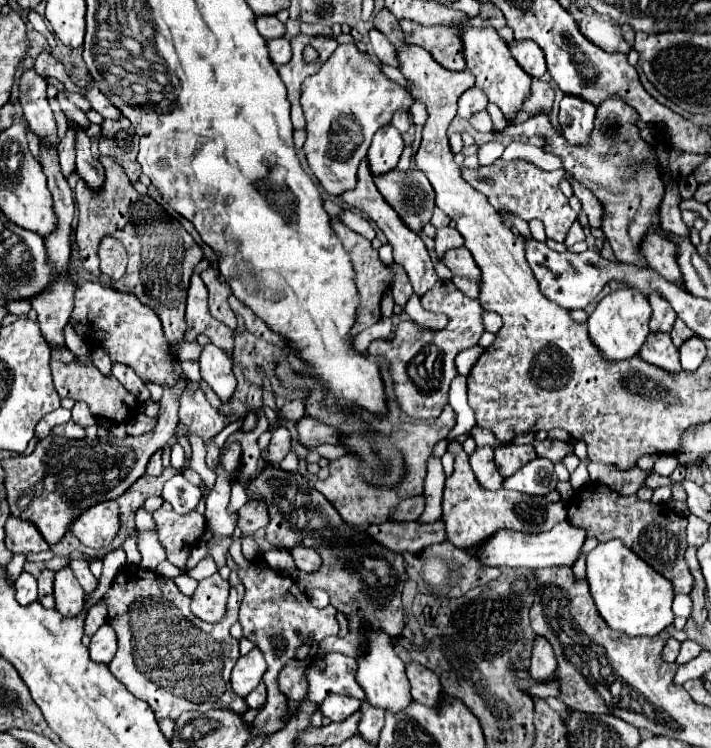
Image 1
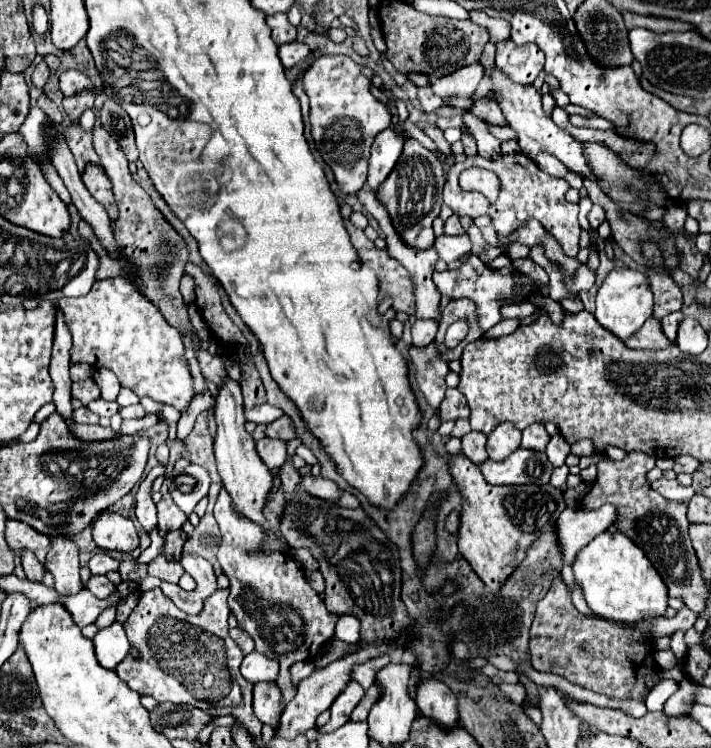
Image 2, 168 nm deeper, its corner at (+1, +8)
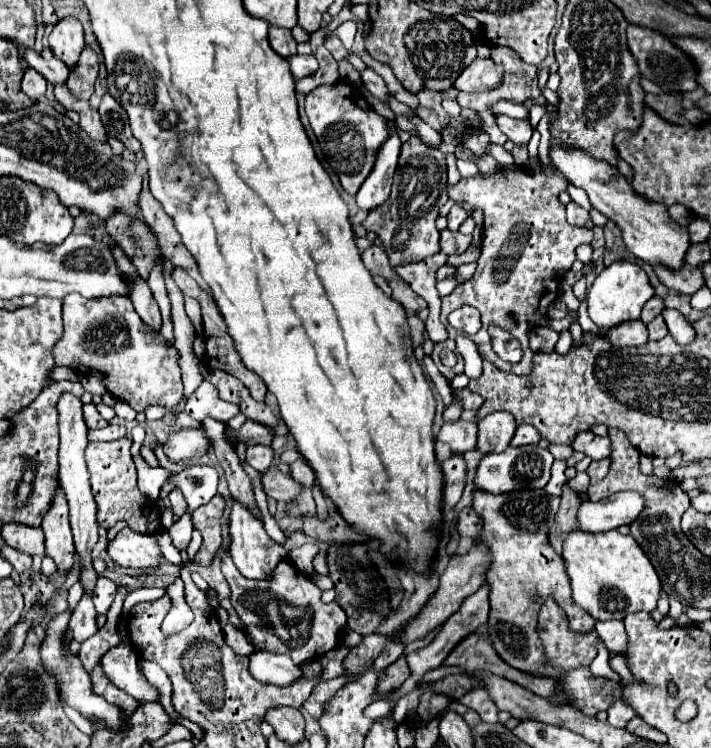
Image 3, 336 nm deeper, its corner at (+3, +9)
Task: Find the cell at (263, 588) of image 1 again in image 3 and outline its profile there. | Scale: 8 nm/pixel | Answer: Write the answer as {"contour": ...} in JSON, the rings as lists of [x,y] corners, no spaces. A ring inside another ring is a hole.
{"contour":[[[229,550],[221,552],[221,570],[231,586],[231,604],[235,608],[235,612],[239,614],[245,632],[249,634],[251,642],[259,648],[259,650],[267,650],[267,652],[277,652],[277,654],[287,654],[297,666],[307,662],[307,660],[317,660],[321,658],[325,652],[329,652],[331,648],[335,648],[339,644],[339,632],[345,628],[347,624],[347,616],[343,612],[343,608],[339,608],[337,602],[331,604],[323,604],[321,602],[321,590],[313,584],[313,580],[297,570],[297,566],[289,560],[281,560],[277,564],[277,568],[271,572],[269,578],[261,578],[261,580],[251,580],[245,578],[233,564]]]}

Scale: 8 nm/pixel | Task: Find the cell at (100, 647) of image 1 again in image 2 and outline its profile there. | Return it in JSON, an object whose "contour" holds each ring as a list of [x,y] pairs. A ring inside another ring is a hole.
{"contour":[[[111,623],[109,627],[99,629],[99,633],[93,639],[95,655],[101,667],[115,671],[115,667],[127,657],[129,653],[129,639],[123,633],[121,623]]]}

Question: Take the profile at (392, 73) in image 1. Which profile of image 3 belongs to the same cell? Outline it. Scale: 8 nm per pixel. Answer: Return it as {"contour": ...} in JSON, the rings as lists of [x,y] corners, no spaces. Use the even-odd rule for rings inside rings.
{"contour":[[[500,101],[491,107],[494,114],[505,114],[512,118],[525,119],[529,117],[528,111],[523,105],[516,105],[506,101]]]}

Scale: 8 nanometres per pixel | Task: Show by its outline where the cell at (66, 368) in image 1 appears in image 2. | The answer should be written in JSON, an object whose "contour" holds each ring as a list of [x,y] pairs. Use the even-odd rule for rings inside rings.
{"contour":[[[87,379],[87,381],[79,381],[79,383],[73,383],[73,397],[83,401],[83,405],[87,405],[89,401],[93,399],[99,399],[101,393],[99,393],[99,387],[95,385],[93,379]]]}

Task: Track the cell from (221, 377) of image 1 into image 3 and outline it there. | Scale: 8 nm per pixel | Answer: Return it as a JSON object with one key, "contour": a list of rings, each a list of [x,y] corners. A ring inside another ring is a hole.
{"contour":[[[233,498],[231,506],[231,558],[237,566],[237,570],[247,576],[247,578],[259,578],[259,576],[269,576],[271,570],[275,568],[277,562],[287,558],[287,550],[283,544],[277,544],[263,528],[263,522],[247,508],[243,502]]]}

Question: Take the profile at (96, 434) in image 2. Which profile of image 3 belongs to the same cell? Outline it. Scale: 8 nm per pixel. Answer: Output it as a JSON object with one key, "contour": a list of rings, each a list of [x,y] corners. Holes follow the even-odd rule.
{"contour":[[[119,438],[113,442],[89,442],[85,448],[85,460],[91,474],[91,488],[97,502],[97,522],[105,528],[115,526],[119,520],[125,520],[131,530],[141,534],[153,534],[161,528],[161,516],[157,504],[147,500],[137,490],[137,472],[131,458],[131,440]]]}

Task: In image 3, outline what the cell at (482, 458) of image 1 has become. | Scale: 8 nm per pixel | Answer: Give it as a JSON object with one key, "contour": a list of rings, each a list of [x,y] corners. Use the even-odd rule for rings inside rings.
{"contour":[[[463,420],[445,422],[439,432],[439,440],[447,442],[451,446],[451,450],[457,454],[475,450],[477,448],[477,424],[463,422]]]}

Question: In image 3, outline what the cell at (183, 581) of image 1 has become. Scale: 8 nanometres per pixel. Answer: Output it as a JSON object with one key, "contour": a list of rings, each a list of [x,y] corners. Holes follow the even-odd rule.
{"contour":[[[105,576],[97,578],[97,586],[93,590],[93,602],[95,602],[95,610],[97,614],[105,614],[107,608],[111,606],[113,598],[117,592],[117,584]]]}

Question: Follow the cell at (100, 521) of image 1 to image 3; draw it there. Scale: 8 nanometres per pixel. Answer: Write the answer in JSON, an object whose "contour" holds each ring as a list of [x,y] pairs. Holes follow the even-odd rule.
{"contour":[[[123,528],[107,544],[107,554],[113,562],[125,568],[151,568],[157,566],[161,558],[157,542],[149,534],[139,534],[131,528]]]}

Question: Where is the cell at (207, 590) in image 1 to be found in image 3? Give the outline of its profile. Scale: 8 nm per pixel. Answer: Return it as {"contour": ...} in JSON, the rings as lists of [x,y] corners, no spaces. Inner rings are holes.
{"contour":[[[143,587],[130,593],[124,600],[122,607],[122,616],[128,617],[132,607],[142,601],[156,600],[164,594],[162,588],[157,587]]]}

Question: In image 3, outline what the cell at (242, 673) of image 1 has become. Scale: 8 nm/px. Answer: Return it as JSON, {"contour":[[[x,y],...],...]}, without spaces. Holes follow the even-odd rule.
{"contour":[[[253,652],[249,656],[249,672],[259,682],[287,686],[301,678],[301,668],[291,664],[287,654],[273,654],[273,652]]]}

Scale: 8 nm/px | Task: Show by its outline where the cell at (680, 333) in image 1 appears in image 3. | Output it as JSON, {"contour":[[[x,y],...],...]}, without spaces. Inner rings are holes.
{"contour":[[[661,314],[653,322],[647,324],[647,330],[649,330],[649,340],[661,340],[661,338],[665,338],[669,334],[667,324],[665,324],[665,320],[663,320]]]}

